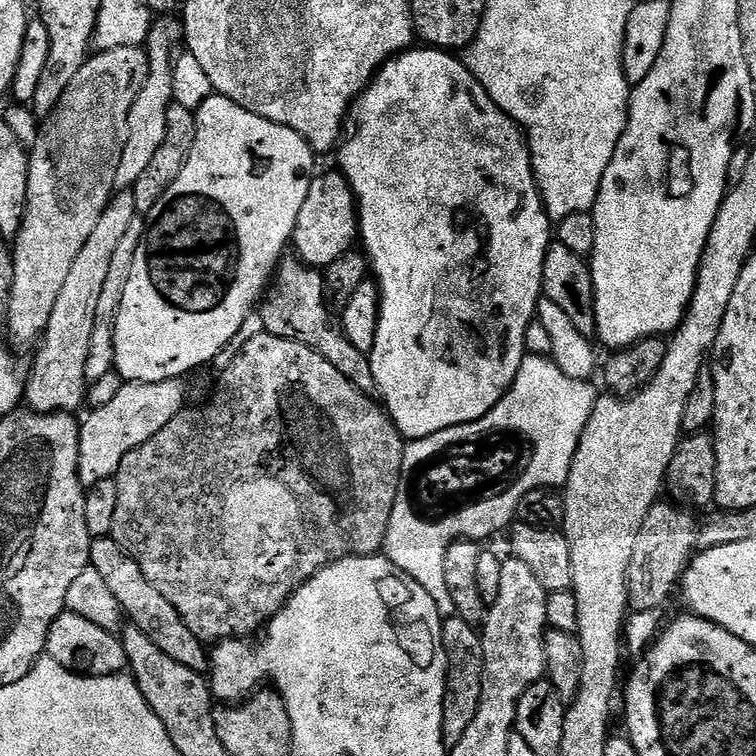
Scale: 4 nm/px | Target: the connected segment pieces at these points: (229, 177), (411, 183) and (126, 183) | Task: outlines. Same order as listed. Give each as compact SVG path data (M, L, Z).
M210 95L206 98L206 102L202 102L200 108L195 109L195 113L199 128L194 146L190 150L190 158L186 166L182 166L182 174L178 174L174 186L170 186L170 190L162 194L162 202L158 202L158 206L154 206L154 210L150 213L151 219L156 219L156 221L153 224L151 221L150 227L144 233L144 240L134 254L134 266L130 270L130 278L124 287L120 309L116 315L114 368L125 382L133 384L166 382L187 377L187 372L192 372L195 368L210 363L232 339L235 341L239 337L240 328L247 322L249 316L253 315L258 301L265 295L281 260L285 259L284 247L287 244L289 247L293 239L298 222L298 210L302 210L302 202L306 202L306 194L310 190L314 173L317 171L315 170L317 153L312 151L305 136L290 130L290 126L282 126L278 122L254 114L249 108L244 108L238 102L231 100L229 96Z
M413 46L398 56L393 56L391 60L385 62L377 72L376 77L372 79L371 84L360 93L354 105L354 120L356 116L356 129L339 145L338 157L340 156L339 171L344 173L348 179L348 184L352 187L352 194L358 201L358 236L364 245L363 251L366 253L371 267L374 269L374 276L380 279L380 286L384 294L384 300L381 301L380 319L377 321L377 332L374 340L374 346L370 353L372 369L376 375L376 387L379 395L384 395L382 399L383 407L389 416L396 423L396 429L400 431L400 435L405 441L421 440L427 436L438 434L447 428L453 428L459 424L469 424L475 420L481 420L487 412L492 412L498 401L507 394L512 383L516 380L518 370L523 368L526 363L526 349L524 339L528 327L532 325L533 320L537 319L540 301L544 290L544 263L546 262L546 254L548 253L548 245L554 240L554 224L548 215L548 209L544 206L544 200L540 196L540 188L536 185L536 171L532 168L532 149L528 147L528 141L520 127L512 117L507 116L505 112L496 105L490 98L490 94L482 86L482 82L478 82L478 78L468 68L467 63L463 59L455 60L453 53L448 50L441 50L431 46Z
M160 18L152 25L152 33L146 41L146 51L150 61L148 77L136 96L136 102L132 107L130 118L130 134L126 138L126 150L122 154L122 162L118 166L118 174L115 175L117 189L132 190L136 187L138 178L150 167L154 154L158 154L162 142L166 142L168 133L168 111L174 103L172 73L174 69L174 55L172 47L182 40L182 24L176 18Z

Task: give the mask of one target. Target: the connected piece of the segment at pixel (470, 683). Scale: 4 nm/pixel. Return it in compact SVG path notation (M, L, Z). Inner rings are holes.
M455 614L444 621L444 644L448 648L448 696L444 699L444 742L454 746L462 742L466 730L478 714L484 693L486 654L481 633Z

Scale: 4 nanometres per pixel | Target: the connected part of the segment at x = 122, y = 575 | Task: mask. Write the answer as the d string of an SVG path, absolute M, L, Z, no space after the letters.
M111 538L93 539L90 566L98 570L98 574L102 574L106 586L110 586L114 598L118 598L124 608L125 617L135 627L142 629L166 654L170 654L170 658L182 662L182 666L190 666L190 670L195 672L204 674L209 671L210 656L205 645L193 634L190 626L186 626L182 614L178 614L178 610L174 610L174 606L166 602L158 586L154 586L154 582L150 582L146 574L142 574L138 562L134 562L131 554L125 552L118 541Z

